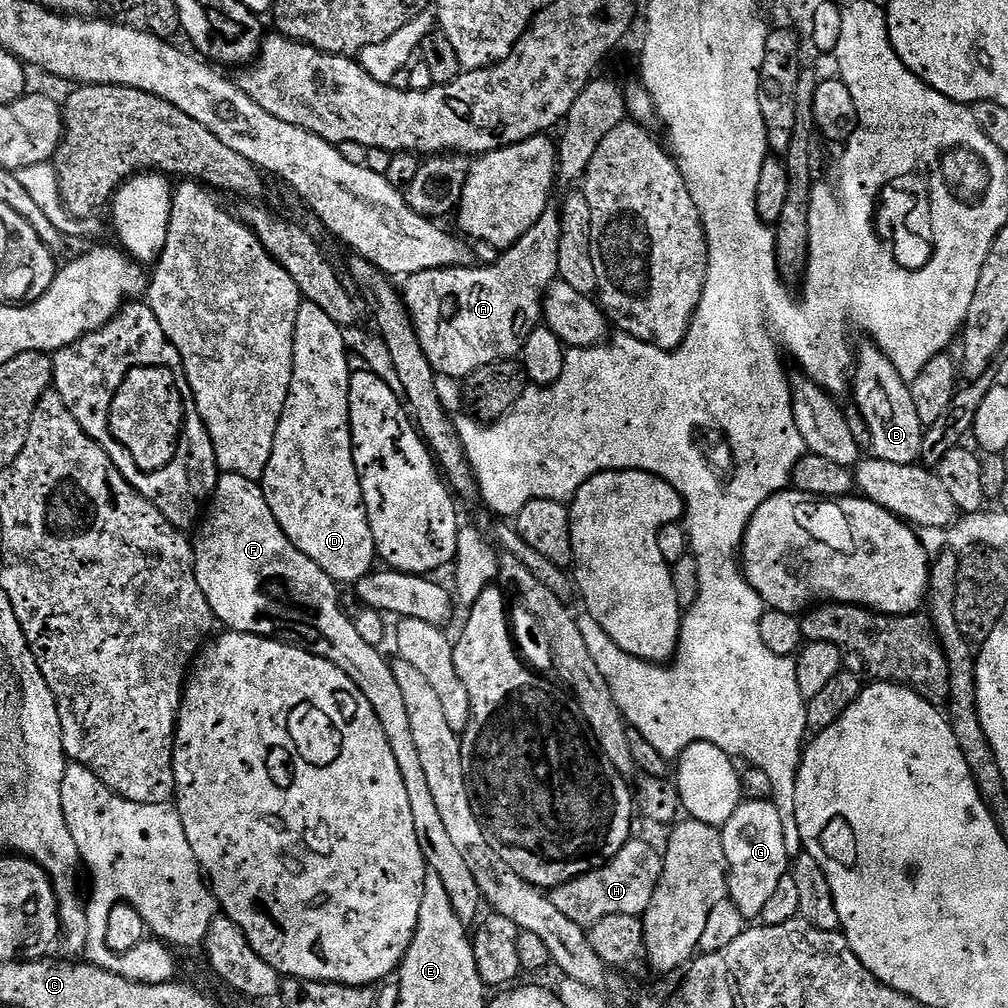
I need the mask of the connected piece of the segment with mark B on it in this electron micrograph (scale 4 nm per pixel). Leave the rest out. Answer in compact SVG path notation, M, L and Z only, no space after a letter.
M864 342L864 345L859 345L858 351L854 356L854 371L850 377L850 396L853 396L854 406L862 414L862 418L866 418L866 426L870 430L870 452L877 460L885 460L886 462L898 462L899 464L915 464L920 460L920 451L922 450L922 442L924 441L924 433L926 426L918 418L918 410L914 410L914 398L912 397L911 387L898 374L898 370L894 370L894 362L890 362L890 358L885 354L877 344Z

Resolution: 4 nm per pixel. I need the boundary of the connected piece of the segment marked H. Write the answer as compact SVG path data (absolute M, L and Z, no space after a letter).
M629 839L622 850L618 850L618 854L614 854L614 858L600 868L584 872L551 889L554 906L558 906L566 918L581 926L590 926L598 918L606 918L610 914L643 917L650 906L650 898L654 898L664 862L659 851L655 852L646 841L636 839Z

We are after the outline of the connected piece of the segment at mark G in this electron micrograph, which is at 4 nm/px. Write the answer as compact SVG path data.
M769 800L741 801L738 810L721 827L721 840L724 863L728 867L728 898L737 906L745 921L755 921L790 868L776 804Z

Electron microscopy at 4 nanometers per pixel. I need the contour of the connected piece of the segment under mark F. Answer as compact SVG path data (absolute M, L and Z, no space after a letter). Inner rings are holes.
M225 472L219 477L195 532L194 559L198 586L202 586L202 594L206 594L206 602L210 602L213 617L219 623L221 620L225 624L225 629L248 632L251 636L267 636L269 640L281 640L283 644L293 644L318 658L326 658L326 662L338 666L342 674L351 678L354 686L362 690L366 702L374 706L374 714L378 714L378 722L382 722L386 742L390 742L390 750L398 762L402 782L406 782L406 795L410 797L410 811L414 817L414 831L418 833L418 846L422 846L425 865L434 874L438 874L438 878L442 878L442 886L446 886L446 894L450 896L450 906L454 906L454 914L458 914L464 925L471 925L471 920L479 914L480 908L482 909L478 882L474 882L470 866L466 866L462 853L454 847L454 841L448 837L446 826L442 826L442 813L430 794L430 785L418 755L414 733L410 730L406 698L402 698L398 678L394 678L392 664L384 661L383 651L370 646L370 642L365 642L358 635L355 619L344 613L344 608L340 605L341 589L336 581L325 574L318 562L306 558L306 554L302 554L302 550L298 550L298 546L294 546L294 542L286 538L282 526L278 526L278 518L274 518L274 510L270 510L270 502L266 502L263 487L255 480L242 478L242 474Z

